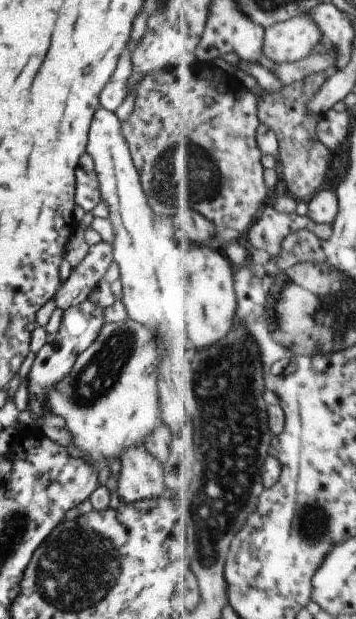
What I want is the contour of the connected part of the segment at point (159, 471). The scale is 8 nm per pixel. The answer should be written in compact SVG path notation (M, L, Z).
M131 444L119 460L121 469L116 491L121 502L133 504L166 494L162 464L147 452L145 444Z

